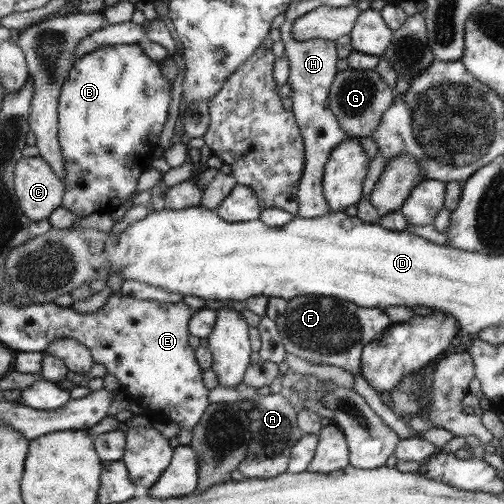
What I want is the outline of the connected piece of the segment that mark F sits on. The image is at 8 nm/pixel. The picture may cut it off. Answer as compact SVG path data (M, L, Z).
M303 295L289 299L285 310L274 320L274 323L285 352L297 358L317 362L317 364L329 364L329 366L343 368L349 374L361 373L362 348L374 338L381 336L392 324L383 309L379 307L360 307L341 298L317 297L316 295Z

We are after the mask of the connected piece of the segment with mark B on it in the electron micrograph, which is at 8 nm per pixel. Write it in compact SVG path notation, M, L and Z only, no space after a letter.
M104 46L72 63L57 97L57 142L63 161L65 192L61 206L79 217L117 208L135 190L141 172L149 168L159 132L167 120L171 81L161 77L157 61L147 58L140 46Z

